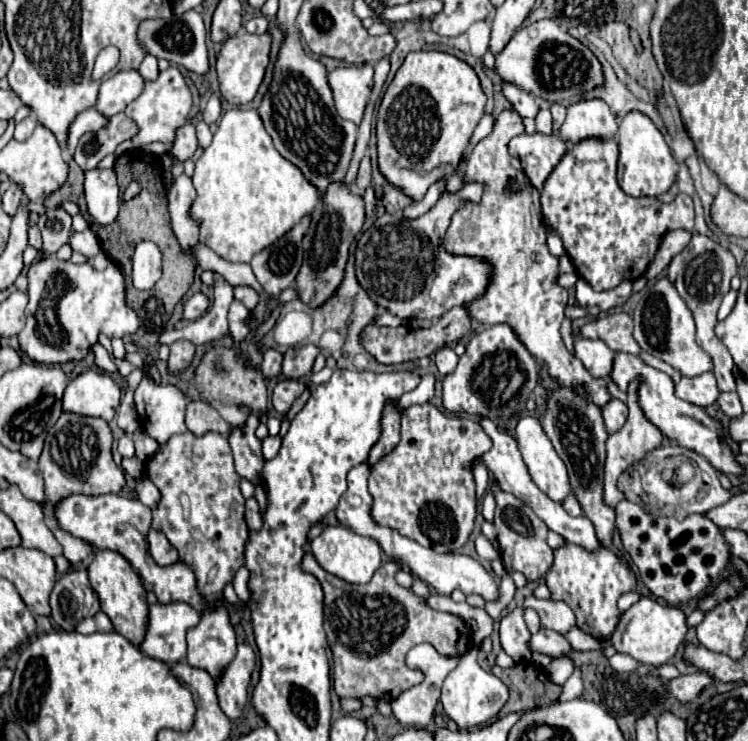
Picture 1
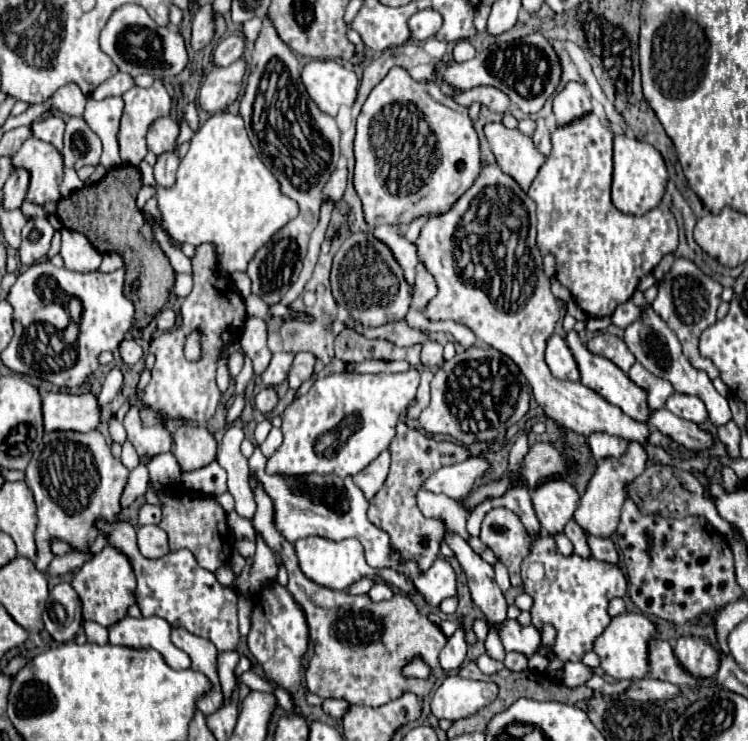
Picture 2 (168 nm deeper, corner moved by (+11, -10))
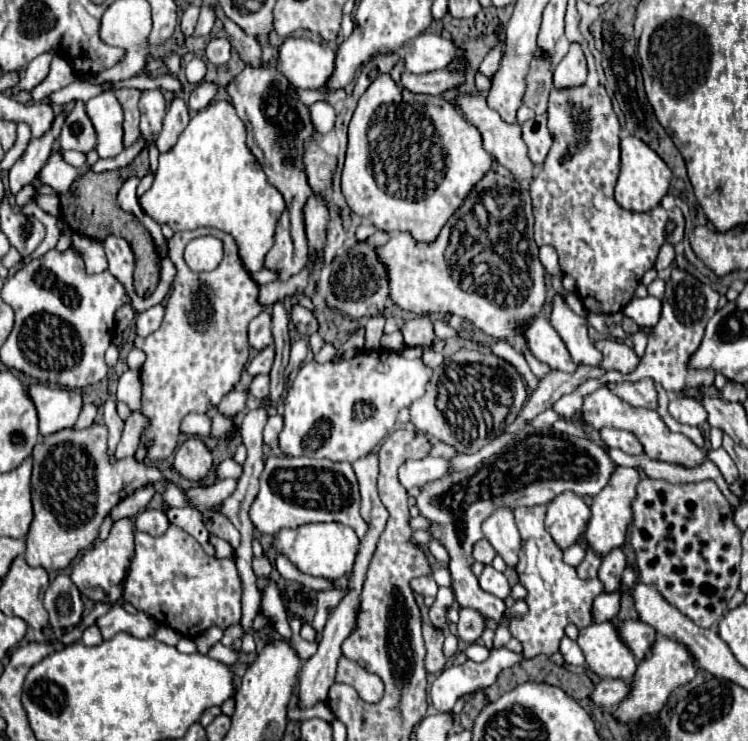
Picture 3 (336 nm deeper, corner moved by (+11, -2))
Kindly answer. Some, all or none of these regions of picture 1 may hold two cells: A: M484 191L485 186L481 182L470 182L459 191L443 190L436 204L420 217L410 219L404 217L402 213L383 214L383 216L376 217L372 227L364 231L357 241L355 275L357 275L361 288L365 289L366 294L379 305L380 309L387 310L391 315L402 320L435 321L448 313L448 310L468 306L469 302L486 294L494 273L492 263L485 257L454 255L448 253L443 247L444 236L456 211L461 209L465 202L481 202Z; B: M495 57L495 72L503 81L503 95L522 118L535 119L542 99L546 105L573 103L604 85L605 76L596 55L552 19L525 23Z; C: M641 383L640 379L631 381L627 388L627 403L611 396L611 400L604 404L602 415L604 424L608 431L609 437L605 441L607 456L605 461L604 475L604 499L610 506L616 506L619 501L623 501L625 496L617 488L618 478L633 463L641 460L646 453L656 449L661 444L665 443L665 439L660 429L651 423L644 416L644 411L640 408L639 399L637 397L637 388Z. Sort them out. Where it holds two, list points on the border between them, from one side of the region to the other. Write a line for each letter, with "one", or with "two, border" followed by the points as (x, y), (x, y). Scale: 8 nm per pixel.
A: one
B: two, border (503, 82), (514, 83), (520, 86), (532, 93), (540, 101)
C: two, border (627, 403), (626, 419), (615, 431), (609, 434)

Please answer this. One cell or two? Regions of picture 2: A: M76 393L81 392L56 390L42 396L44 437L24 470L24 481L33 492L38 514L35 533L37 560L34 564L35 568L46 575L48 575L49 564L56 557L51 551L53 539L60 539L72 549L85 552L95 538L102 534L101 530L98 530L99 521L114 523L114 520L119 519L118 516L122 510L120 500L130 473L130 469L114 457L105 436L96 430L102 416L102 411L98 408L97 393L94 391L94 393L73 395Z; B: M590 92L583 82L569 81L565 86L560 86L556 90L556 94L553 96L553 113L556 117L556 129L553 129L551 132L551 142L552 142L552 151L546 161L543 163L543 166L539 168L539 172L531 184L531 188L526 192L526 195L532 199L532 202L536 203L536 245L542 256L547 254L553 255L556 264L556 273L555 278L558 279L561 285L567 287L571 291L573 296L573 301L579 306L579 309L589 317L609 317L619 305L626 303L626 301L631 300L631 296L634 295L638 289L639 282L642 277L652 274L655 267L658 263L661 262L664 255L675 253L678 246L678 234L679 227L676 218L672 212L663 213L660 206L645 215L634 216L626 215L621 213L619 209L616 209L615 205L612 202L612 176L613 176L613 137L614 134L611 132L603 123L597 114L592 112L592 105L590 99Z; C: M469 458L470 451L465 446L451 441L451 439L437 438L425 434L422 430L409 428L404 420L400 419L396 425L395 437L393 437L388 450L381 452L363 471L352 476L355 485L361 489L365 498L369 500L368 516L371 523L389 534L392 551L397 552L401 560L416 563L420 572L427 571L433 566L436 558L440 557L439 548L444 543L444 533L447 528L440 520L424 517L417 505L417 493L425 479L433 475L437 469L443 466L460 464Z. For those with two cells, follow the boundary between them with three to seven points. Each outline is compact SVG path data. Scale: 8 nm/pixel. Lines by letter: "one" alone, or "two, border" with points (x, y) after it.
A: two, border (95, 430), (88, 430), (86, 432), (54, 430), (44, 434)
B: two, border (591, 112), (585, 113), (564, 125), (557, 126)
C: two, border (388, 450), (389, 469), (386, 479), (369, 500)

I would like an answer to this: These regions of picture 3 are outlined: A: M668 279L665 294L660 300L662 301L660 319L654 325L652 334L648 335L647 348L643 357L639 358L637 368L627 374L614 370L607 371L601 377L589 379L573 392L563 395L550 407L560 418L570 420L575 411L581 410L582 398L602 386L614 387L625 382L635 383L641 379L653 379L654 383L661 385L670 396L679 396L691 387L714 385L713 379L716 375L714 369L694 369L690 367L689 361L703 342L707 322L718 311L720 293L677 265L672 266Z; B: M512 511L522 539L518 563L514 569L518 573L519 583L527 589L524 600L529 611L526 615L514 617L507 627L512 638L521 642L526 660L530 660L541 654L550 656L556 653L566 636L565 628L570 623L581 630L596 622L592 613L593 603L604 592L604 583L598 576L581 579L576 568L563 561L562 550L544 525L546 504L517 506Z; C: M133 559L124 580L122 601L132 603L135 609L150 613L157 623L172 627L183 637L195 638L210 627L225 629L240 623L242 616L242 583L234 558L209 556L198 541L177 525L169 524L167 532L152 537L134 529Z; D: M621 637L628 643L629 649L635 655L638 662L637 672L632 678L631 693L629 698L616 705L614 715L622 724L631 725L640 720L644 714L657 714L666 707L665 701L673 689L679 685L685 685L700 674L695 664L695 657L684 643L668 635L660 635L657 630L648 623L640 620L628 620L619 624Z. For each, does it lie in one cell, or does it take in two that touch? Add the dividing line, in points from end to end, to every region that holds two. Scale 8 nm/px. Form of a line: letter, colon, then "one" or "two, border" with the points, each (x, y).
A: one
B: one
C: one
D: two, border (658, 634), (655, 637), (649, 654), (638, 663)

